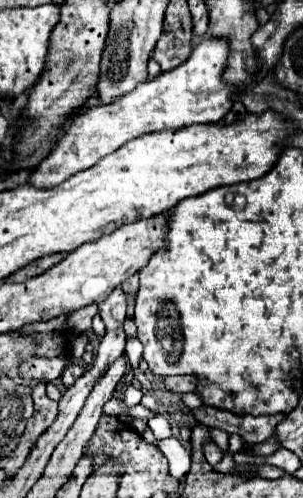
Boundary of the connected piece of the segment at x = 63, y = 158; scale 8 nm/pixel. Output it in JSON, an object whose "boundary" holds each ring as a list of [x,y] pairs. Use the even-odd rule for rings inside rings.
{"boundary":[[[225,37],[203,39],[191,49],[191,57],[187,57],[181,67],[165,71],[155,79],[143,81],[113,103],[97,105],[73,117],[67,133],[61,137],[61,141],[57,141],[55,151],[51,151],[49,157],[39,163],[29,183],[43,189],[59,185],[73,173],[89,169],[105,155],[117,151],[129,139],[141,137],[145,133],[221,121],[233,105],[231,97],[237,93],[237,89],[233,89],[233,85],[225,83],[221,77],[227,57],[229,41],[225,41]]]}

